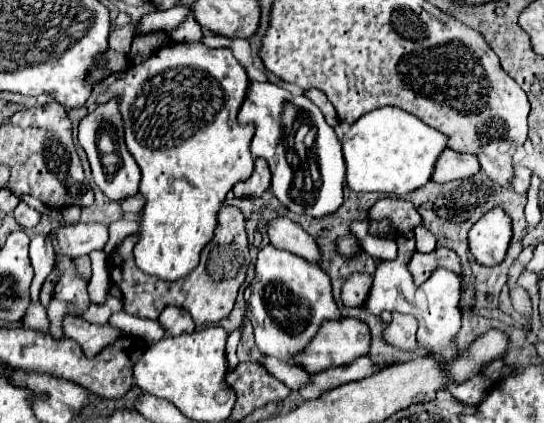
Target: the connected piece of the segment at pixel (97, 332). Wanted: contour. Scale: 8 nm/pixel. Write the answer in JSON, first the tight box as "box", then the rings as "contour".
{"box":[65,316,123,358],"contour":[[[77,316],[65,318],[65,336],[81,344],[81,350],[87,358],[97,356],[103,348],[111,346],[117,338],[123,338],[123,332],[111,324],[91,324]]]}

